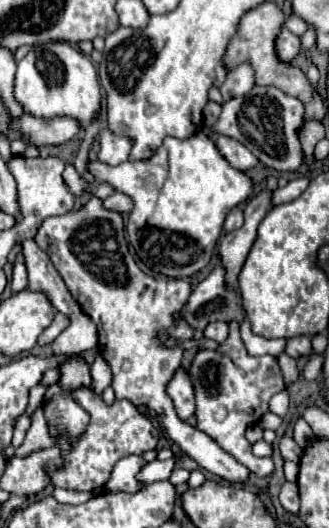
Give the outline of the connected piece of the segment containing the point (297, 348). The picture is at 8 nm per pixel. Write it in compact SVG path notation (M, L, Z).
M297 335L297 337L291 337L287 339L287 349L285 353L293 359L299 359L299 357L307 357L311 353L311 339L307 335Z

